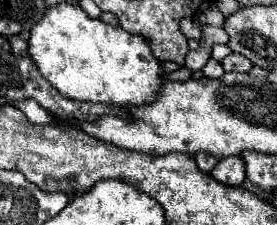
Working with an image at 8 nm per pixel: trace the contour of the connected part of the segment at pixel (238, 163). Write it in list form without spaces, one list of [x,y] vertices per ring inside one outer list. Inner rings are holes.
[[[238,156],[222,158],[222,160],[218,160],[218,164],[210,172],[210,176],[214,180],[218,180],[220,184],[226,184],[226,186],[234,186],[236,188],[246,178],[246,174],[244,174],[244,162]]]

